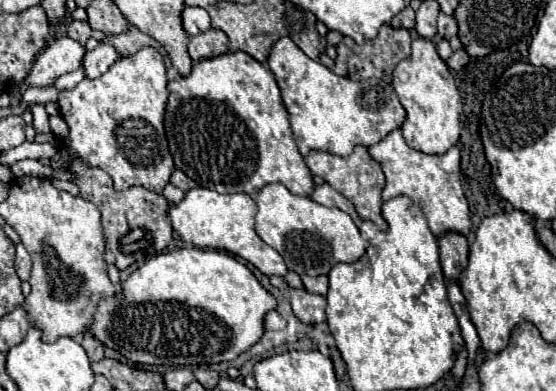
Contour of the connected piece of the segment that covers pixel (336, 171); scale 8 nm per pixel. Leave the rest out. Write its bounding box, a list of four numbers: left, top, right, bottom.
[305,146,387,230]

